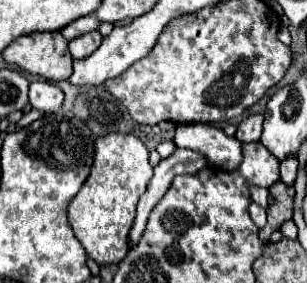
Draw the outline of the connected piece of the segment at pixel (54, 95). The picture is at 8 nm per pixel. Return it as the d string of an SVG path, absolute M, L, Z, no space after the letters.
M34 81L30 83L30 105L36 111L52 113L62 107L64 93L50 81Z

